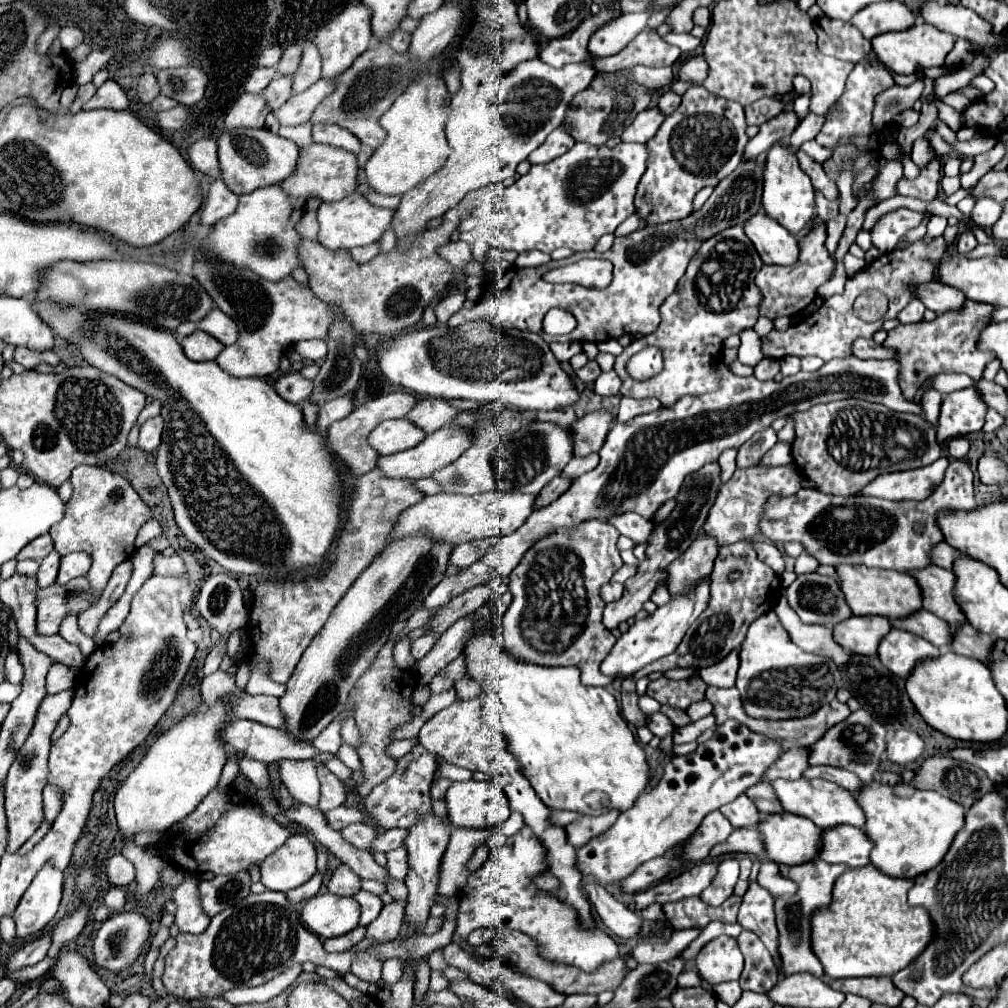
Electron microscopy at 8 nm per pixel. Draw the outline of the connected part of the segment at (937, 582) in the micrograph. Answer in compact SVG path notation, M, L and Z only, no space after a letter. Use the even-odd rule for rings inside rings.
M929 565L929 569L921 569L911 575L919 581L923 593L925 593L923 609L949 621L953 627L959 627L965 623L965 613L961 611L961 607L957 605L957 601L953 597L955 575L951 571L945 571L937 565ZM951 575L953 575L953 583L951 583Z

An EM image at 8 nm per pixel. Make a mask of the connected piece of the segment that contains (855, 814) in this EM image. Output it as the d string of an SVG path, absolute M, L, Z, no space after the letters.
M801 777L797 781L773 781L771 785L785 811L807 817L821 829L833 829L837 825L853 825L853 827L865 825L865 813L863 813L861 805L857 803L857 797L851 791L841 789L839 785L835 785L831 781Z

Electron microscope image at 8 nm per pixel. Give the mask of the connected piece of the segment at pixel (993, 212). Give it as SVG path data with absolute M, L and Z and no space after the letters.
M989 199L977 201L975 207L973 207L973 213L971 213L973 221L979 227L985 227L985 229L989 229L999 219L999 215L1001 215L1001 205L997 205L997 203L989 201Z

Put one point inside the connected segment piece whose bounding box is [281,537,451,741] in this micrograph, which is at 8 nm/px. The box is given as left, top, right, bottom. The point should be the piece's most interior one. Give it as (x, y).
(394, 586)

